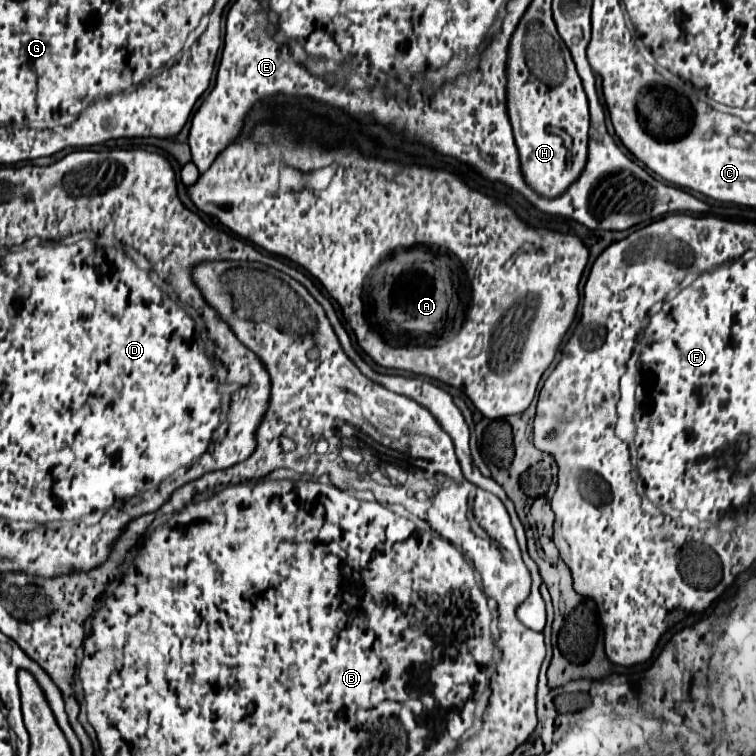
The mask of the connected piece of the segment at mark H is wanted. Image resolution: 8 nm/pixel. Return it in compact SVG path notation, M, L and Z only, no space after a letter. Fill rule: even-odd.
M522 19L518 29L512 35L510 51L508 51L508 115L514 129L516 147L520 153L520 165L524 173L524 181L530 185L534 193L546 199L556 199L568 191L568 187L582 175L588 161L588 99L582 89L582 81L576 73L574 63L566 65L566 79L550 87L534 77L526 65L524 57L524 37L526 37L528 21ZM558 129L566 131L572 137L572 155L576 165L568 165L568 149L564 137L558 135Z

